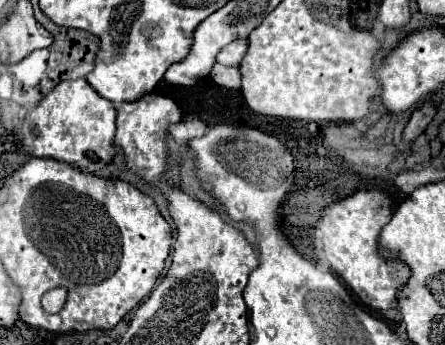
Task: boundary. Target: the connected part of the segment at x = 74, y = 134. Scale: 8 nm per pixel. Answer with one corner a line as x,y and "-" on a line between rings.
86,79
62,81
38,103
34,111
26,115
22,125
24,147
36,157
54,157
58,161
78,165
82,171
94,173
104,167
114,155
114,121
114,105
108,99
100,97

